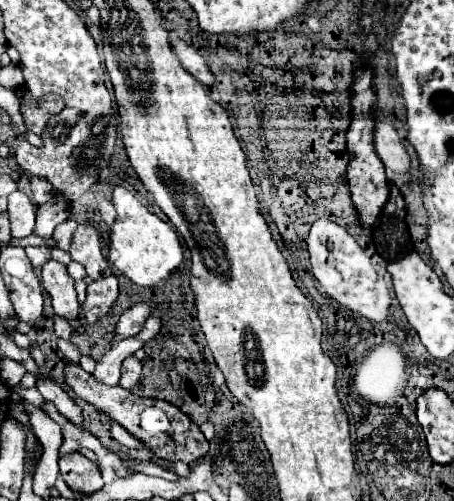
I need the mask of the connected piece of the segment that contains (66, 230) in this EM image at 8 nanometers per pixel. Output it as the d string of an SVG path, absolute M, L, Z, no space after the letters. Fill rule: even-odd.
M68 219L68 221L64 221L64 223L60 223L60 225L56 227L56 231L54 231L54 239L58 241L58 247L60 247L60 249L68 251L70 241L72 241L72 233L74 233L76 225L78 225L78 223L76 223L74 219Z

